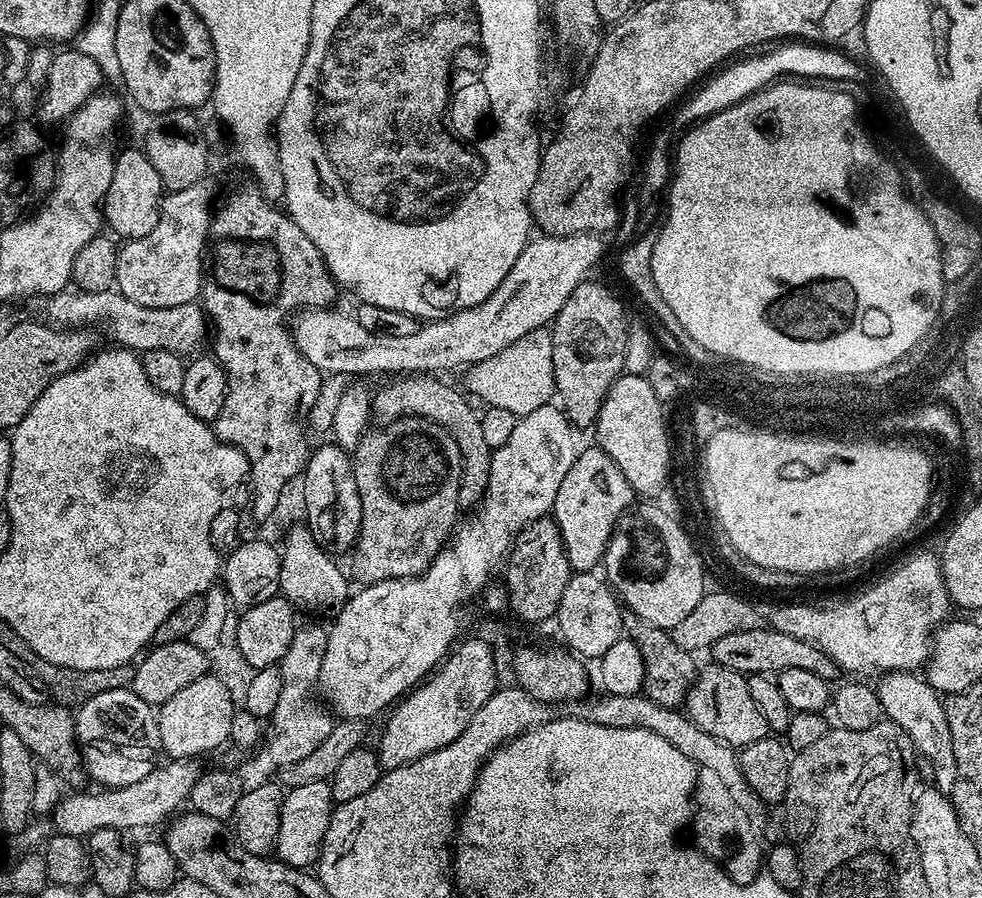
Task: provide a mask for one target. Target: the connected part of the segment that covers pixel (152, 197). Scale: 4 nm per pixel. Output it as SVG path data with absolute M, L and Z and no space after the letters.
M139 147L128 148L119 153L114 166L114 178L110 182L110 190L106 194L102 205L102 216L108 224L117 232L124 236L125 241L137 240L154 226L160 217L160 202L166 195L163 182L158 178L158 170L154 170L150 158Z

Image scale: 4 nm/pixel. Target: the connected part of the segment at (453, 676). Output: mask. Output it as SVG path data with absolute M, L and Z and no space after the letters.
M472 638L465 644L457 643L443 663L391 709L392 717L384 724L384 733L380 736L380 748L378 747L381 769L397 768L414 762L434 750L442 750L442 746L450 746L450 742L454 742L462 734L462 730L466 730L470 718L474 718L474 714L492 697L497 687L495 654L487 639Z

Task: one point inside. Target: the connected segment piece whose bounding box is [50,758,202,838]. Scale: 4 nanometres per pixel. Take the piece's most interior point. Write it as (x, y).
(149, 801)

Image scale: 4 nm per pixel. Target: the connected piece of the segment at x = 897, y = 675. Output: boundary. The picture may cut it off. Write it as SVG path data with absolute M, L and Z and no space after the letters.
M885 672L879 677L880 684L875 685L877 695L880 696L883 715L892 720L906 734L910 734L910 742L914 742L917 753L934 766L934 786L939 792L950 794L954 790L954 782L958 782L958 761L954 758L954 742L950 738L950 722L946 722L946 710L941 693L928 685L927 679L916 672Z

